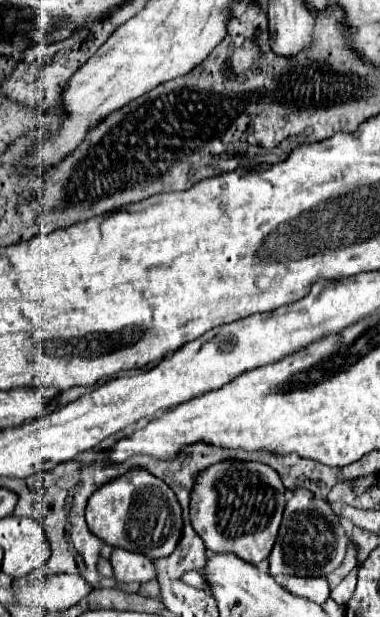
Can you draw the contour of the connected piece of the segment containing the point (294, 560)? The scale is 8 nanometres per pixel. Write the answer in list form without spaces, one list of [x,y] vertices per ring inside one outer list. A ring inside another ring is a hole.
[[[295,489],[287,497],[283,521],[279,527],[277,541],[269,555],[269,573],[275,575],[297,575],[297,577],[327,577],[335,571],[347,553],[345,533],[339,533],[341,517],[331,509],[325,497],[317,497],[309,489]]]

